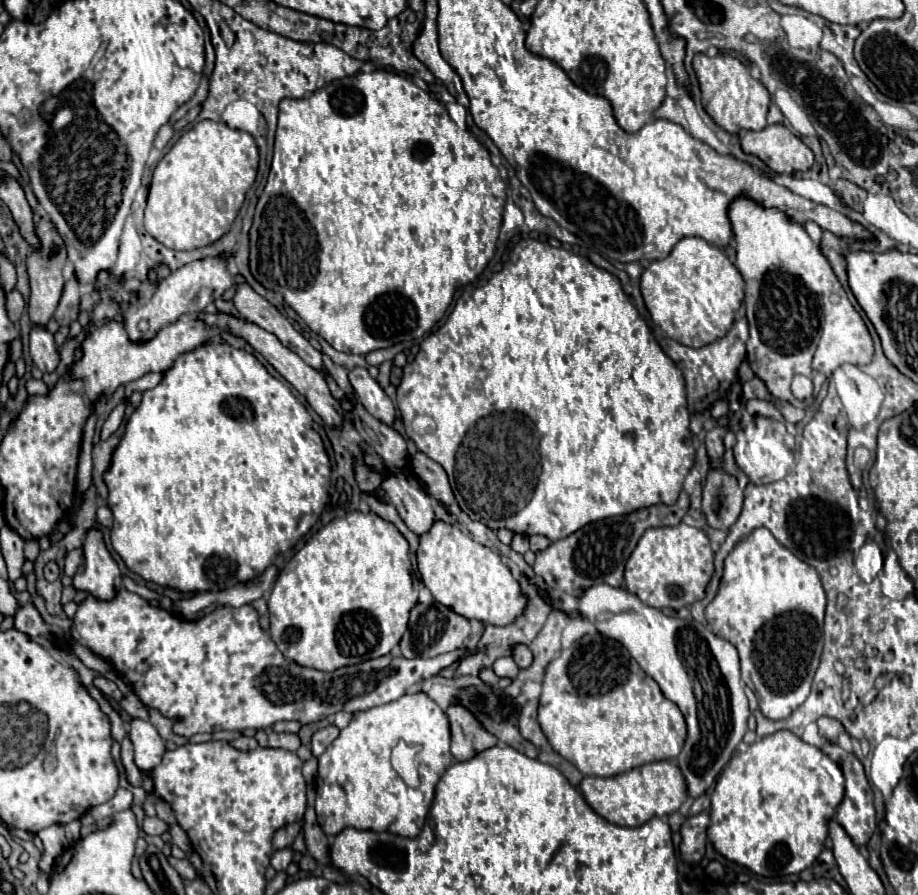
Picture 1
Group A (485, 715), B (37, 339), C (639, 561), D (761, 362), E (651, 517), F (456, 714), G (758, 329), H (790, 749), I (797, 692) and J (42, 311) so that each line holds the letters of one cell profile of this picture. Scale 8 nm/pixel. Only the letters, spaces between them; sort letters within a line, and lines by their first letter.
A
B
C
D G
E
F
H
I
J

